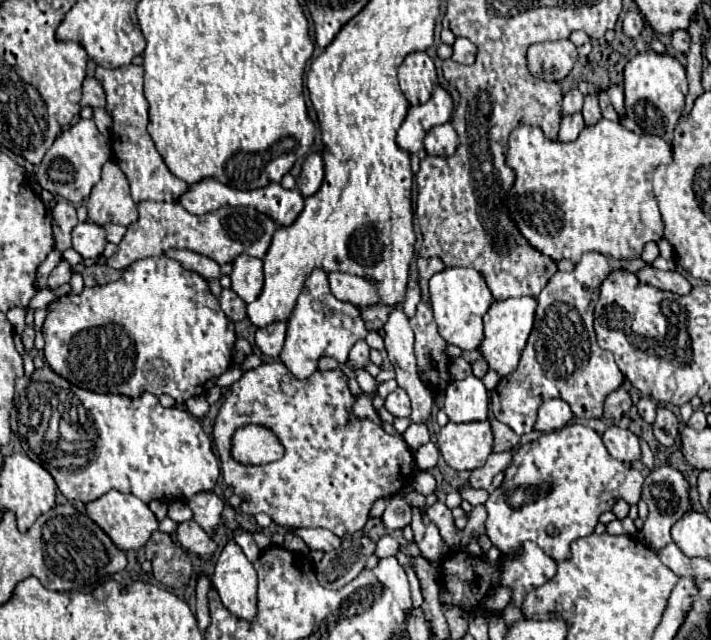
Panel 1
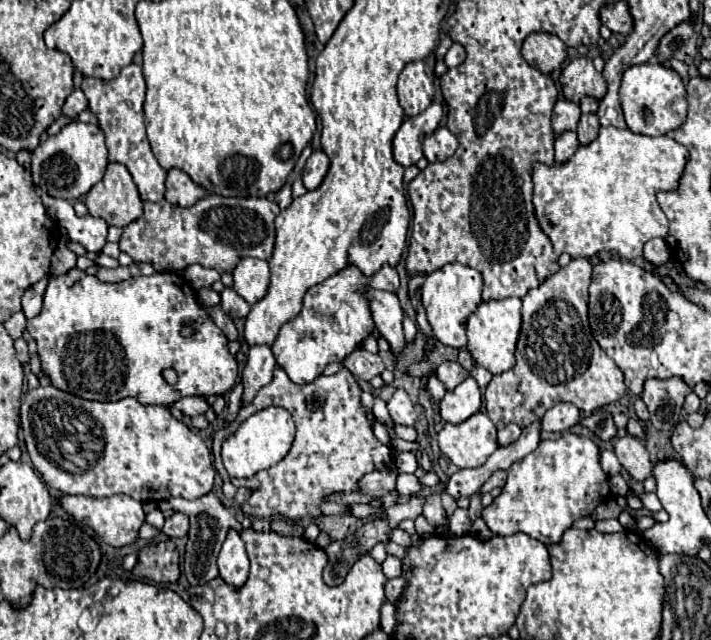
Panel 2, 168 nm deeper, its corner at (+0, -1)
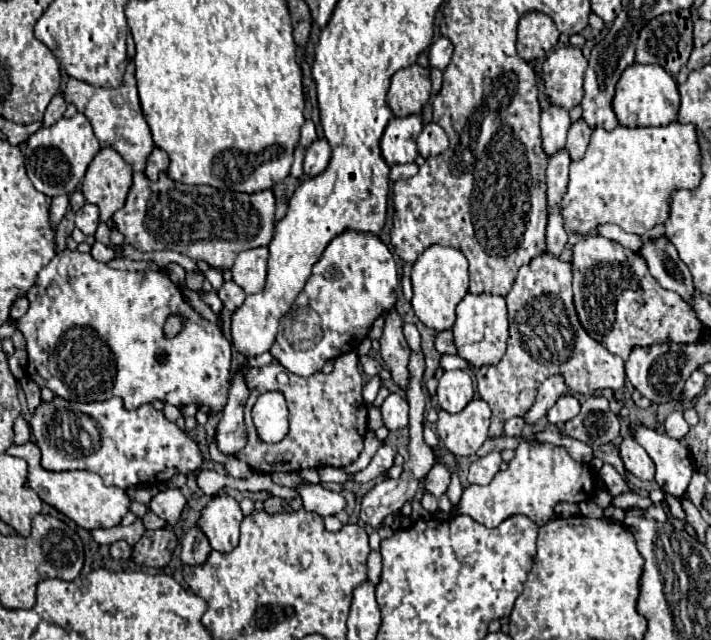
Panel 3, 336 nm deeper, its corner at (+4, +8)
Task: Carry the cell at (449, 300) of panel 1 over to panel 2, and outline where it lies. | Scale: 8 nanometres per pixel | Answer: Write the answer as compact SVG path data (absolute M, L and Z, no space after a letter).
M447 263L425 277L425 283L421 285L421 301L437 341L455 349L465 347L465 319L481 303L481 285L481 273L461 263Z

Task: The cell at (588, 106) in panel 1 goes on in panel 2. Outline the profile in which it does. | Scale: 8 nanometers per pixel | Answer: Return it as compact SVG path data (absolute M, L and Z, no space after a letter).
M589 113L589 115L581 115L579 119L579 125L577 125L577 139L579 139L579 145L589 145L597 133L599 133L599 119L595 113Z

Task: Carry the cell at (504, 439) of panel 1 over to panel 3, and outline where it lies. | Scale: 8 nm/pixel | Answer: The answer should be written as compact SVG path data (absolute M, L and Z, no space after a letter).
M509 418L503 426L503 432L505 432L505 436L517 436L523 426L525 426L523 418Z

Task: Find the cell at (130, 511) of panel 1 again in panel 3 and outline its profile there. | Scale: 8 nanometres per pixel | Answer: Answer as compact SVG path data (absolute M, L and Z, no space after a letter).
M27 442L23 446L11 446L7 450L7 454L11 456L19 456L29 464L29 480L27 484L53 508L57 508L59 512L63 512L67 518L75 520L81 528L87 530L95 530L95 528L113 528L119 526L123 516L129 512L131 506L131 498L125 490L115 488L115 486L105 486L101 476L95 472L87 472L87 470L71 470L71 472L49 472L43 470L39 460L41 460L41 452L33 442Z

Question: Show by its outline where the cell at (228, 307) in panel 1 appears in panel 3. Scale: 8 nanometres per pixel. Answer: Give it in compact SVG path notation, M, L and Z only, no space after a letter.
M225 282L221 288L219 288L219 298L223 302L223 306L229 310L229 312L235 312L247 298L247 294L235 284L235 282Z

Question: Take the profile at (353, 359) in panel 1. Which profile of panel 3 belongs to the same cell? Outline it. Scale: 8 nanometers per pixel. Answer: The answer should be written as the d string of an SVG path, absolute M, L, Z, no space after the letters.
M359 356L359 364L363 366L367 376L377 376L381 372L381 364L373 356Z

